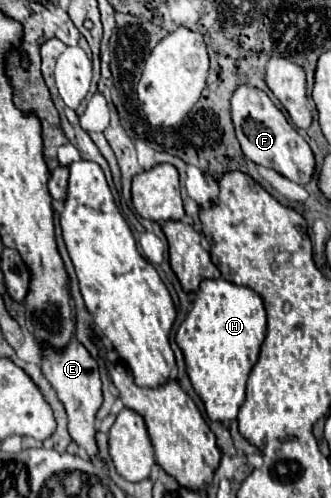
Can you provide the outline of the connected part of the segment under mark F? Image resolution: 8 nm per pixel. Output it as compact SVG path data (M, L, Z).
M239 85L231 97L231 117L235 137L241 143L241 151L247 159L257 165L269 167L293 183L305 185L311 181L315 171L315 159L307 141L287 123L285 115L275 107L267 93L251 85Z

